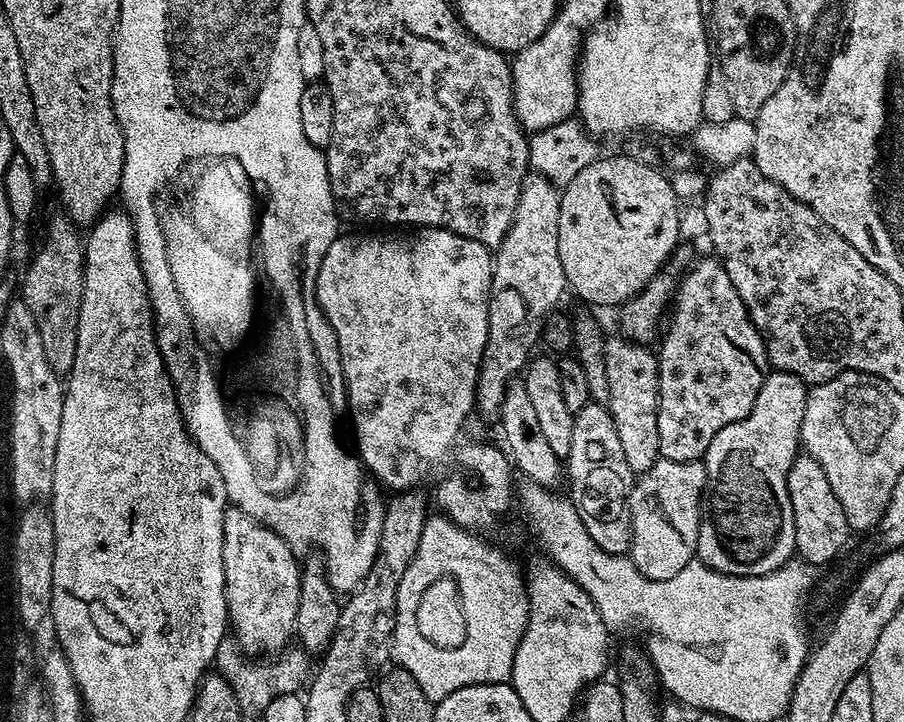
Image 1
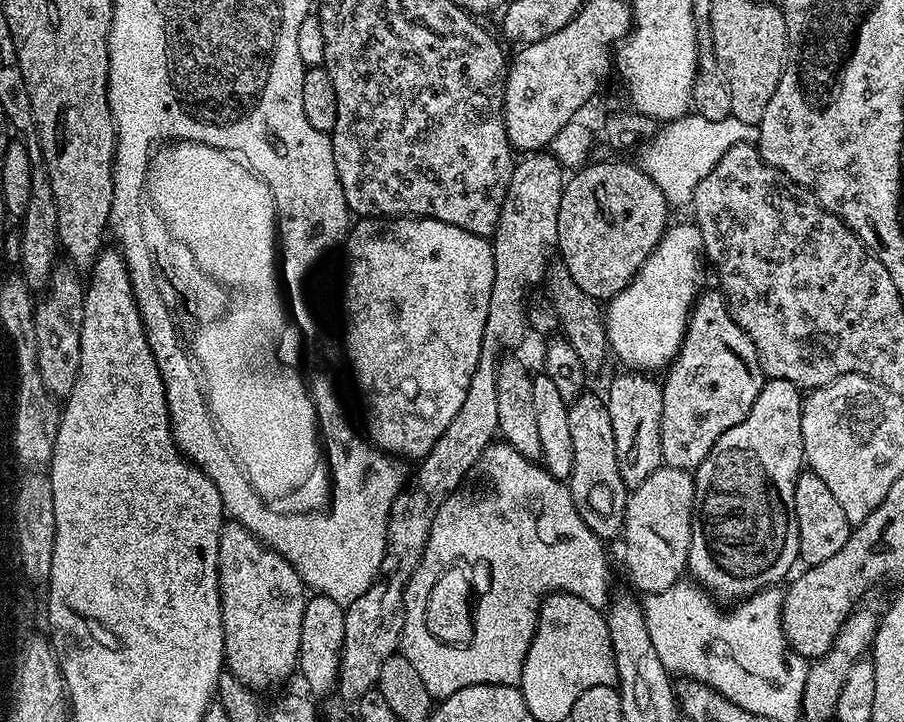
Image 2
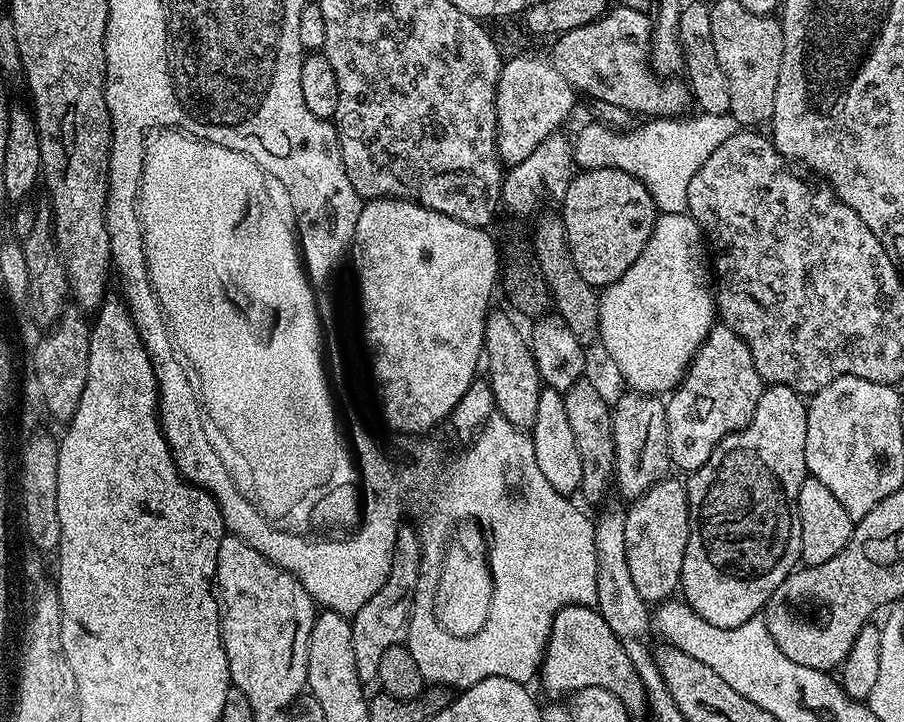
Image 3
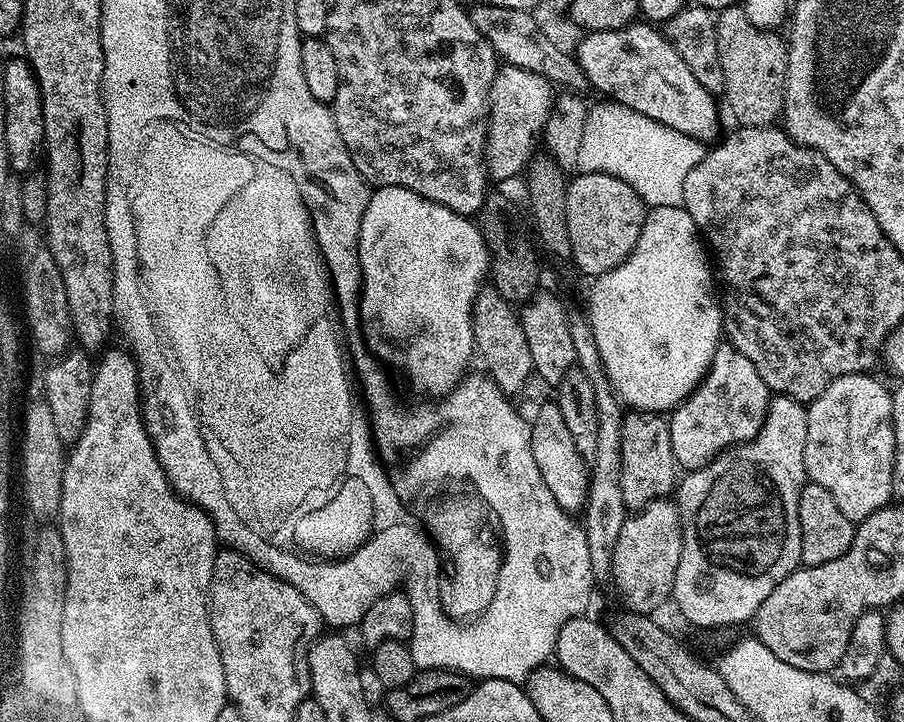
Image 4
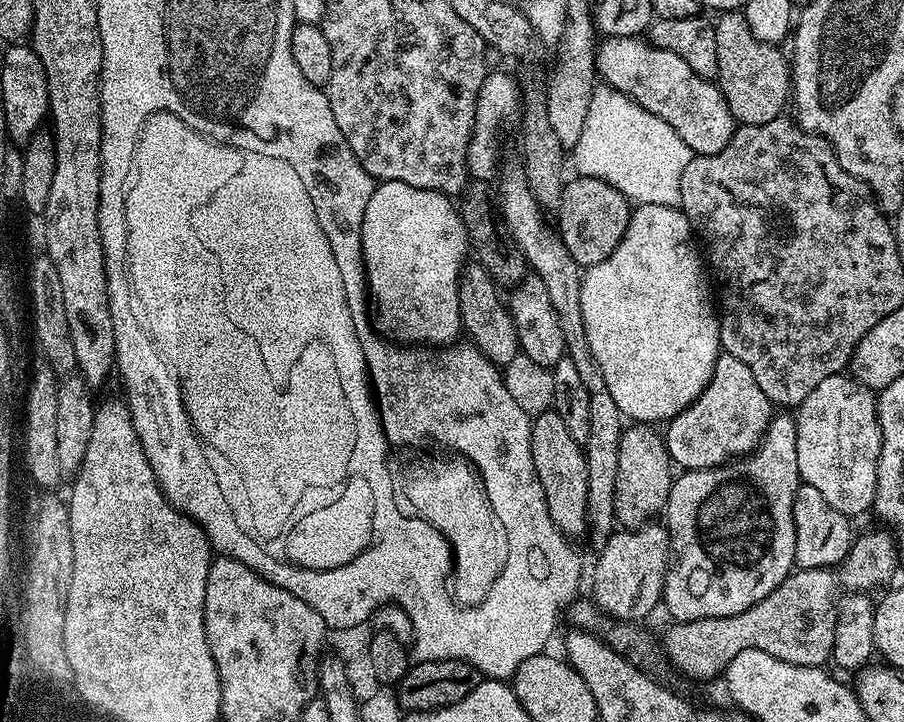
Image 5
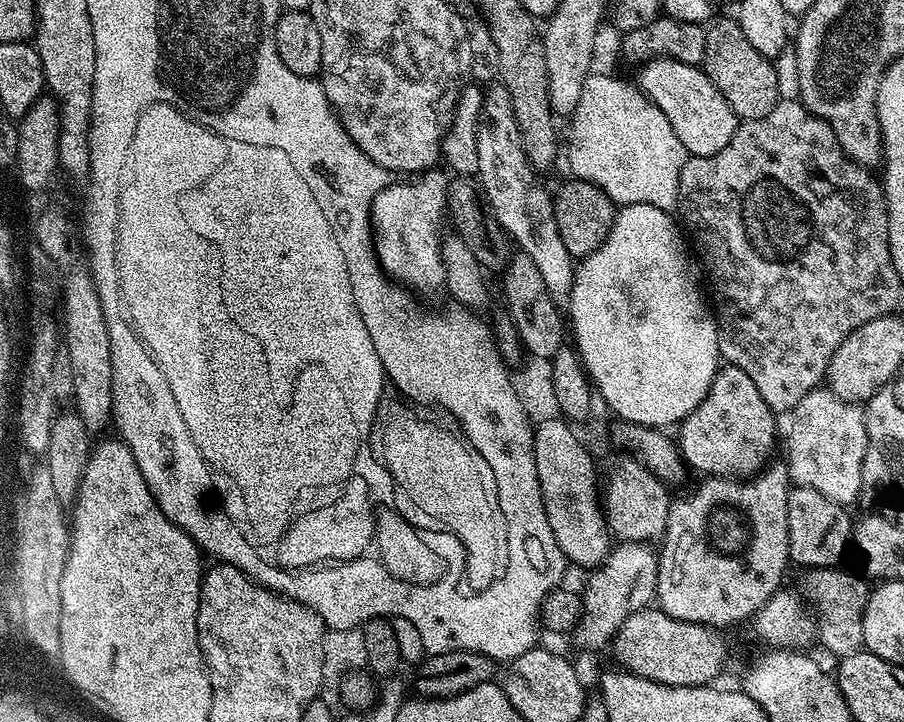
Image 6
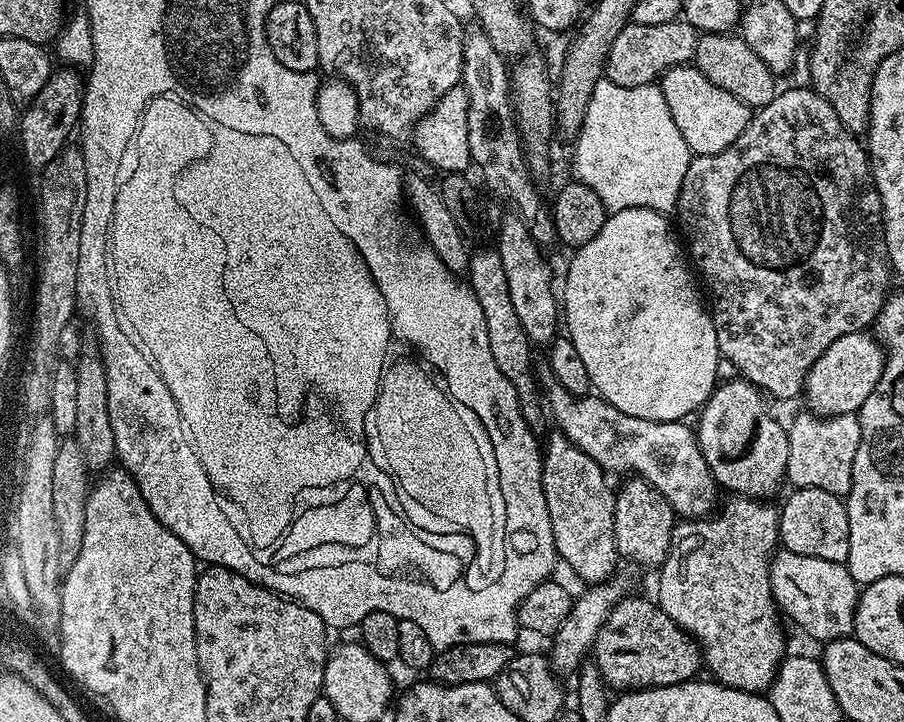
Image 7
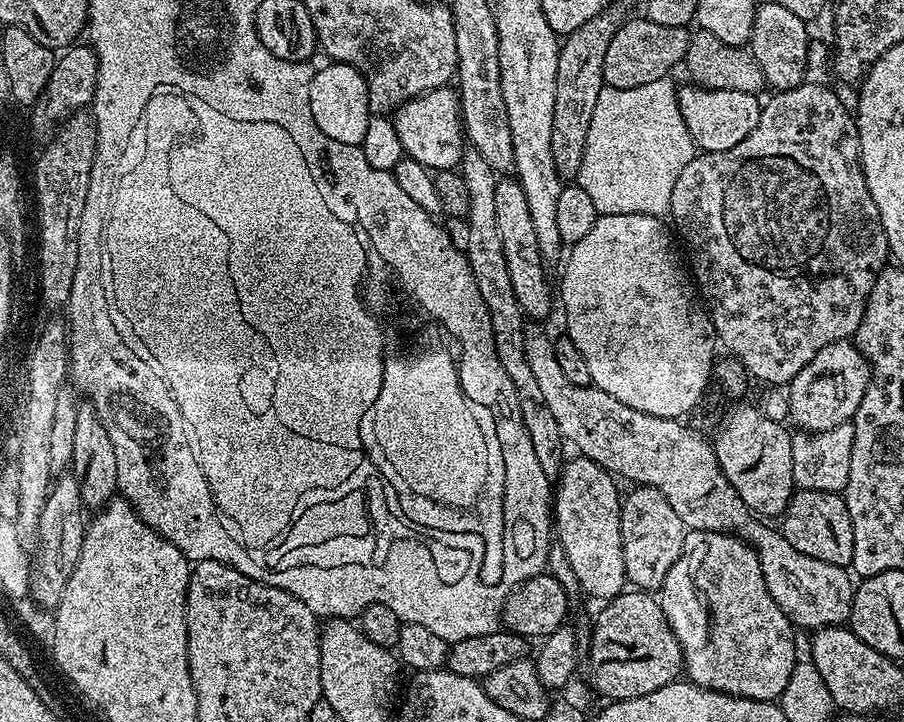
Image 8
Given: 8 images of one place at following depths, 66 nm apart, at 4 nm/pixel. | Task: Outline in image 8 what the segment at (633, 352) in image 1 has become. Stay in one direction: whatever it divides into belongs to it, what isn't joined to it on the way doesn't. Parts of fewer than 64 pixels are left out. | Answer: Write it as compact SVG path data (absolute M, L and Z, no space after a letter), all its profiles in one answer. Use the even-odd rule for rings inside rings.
M636 486L633 492L620 502L620 525L622 526L622 562L627 583L633 589L655 593L666 582L670 566L678 562L686 529L682 518L674 514L670 502L658 494L658 490Z

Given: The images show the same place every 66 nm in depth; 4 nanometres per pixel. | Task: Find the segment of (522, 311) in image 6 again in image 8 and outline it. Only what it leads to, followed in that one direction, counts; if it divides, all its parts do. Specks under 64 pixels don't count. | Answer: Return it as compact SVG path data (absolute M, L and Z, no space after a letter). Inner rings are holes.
M500 178L496 181L494 192L495 213L498 220L499 237L502 238L503 253L506 254L507 273L510 274L514 296L525 317L536 322L544 319L552 312L554 290L548 286L546 262L542 258L542 250L538 246L538 234L534 234L534 221L530 219L530 210L526 206L526 194L522 194L522 186L514 178Z

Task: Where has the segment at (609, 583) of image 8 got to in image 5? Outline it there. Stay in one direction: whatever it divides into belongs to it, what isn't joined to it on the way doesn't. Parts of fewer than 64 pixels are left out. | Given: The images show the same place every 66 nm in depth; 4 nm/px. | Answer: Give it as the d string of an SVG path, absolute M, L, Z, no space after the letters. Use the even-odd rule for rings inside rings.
M549 410L534 416L530 450L534 458L534 470L542 482L546 506L550 510L550 516L556 528L569 538L583 537L588 531L588 502L586 500L586 458L582 445L572 437L570 430L566 430L566 422L562 422L562 418L558 418L554 410Z

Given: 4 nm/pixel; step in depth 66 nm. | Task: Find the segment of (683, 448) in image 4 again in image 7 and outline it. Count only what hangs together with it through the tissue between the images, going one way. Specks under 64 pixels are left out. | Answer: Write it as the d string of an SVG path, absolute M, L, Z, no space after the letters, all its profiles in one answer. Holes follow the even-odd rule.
M735 379L717 383L700 409L700 421L694 424L696 440L721 489L729 488L729 493L737 496L772 498L768 496L779 490L788 474L788 429L772 417L760 389L749 380Z

